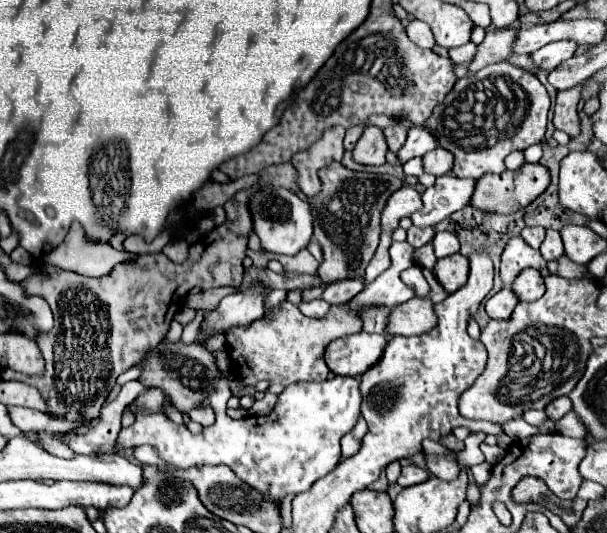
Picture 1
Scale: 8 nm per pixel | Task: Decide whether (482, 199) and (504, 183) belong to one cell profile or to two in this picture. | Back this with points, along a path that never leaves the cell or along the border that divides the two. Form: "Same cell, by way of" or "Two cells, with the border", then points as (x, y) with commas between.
Same cell, by way of (498, 197)

